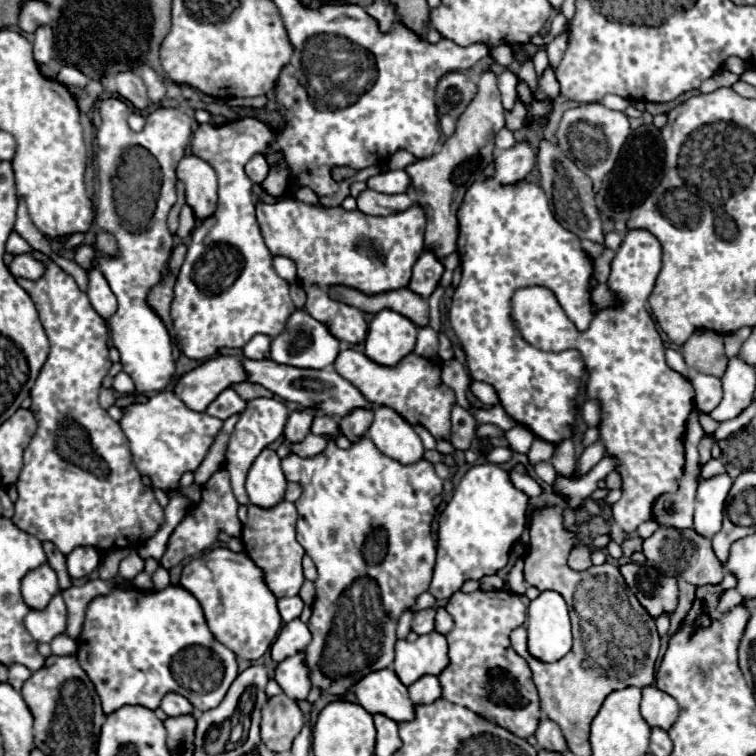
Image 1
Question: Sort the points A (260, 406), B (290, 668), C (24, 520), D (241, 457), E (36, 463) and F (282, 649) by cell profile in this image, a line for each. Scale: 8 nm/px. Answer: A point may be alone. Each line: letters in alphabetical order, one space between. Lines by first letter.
A D
B
C E
F

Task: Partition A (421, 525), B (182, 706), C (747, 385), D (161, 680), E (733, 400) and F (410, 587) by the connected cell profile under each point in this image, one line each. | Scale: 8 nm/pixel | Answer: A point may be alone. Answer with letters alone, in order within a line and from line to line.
A F
B
C E
D

